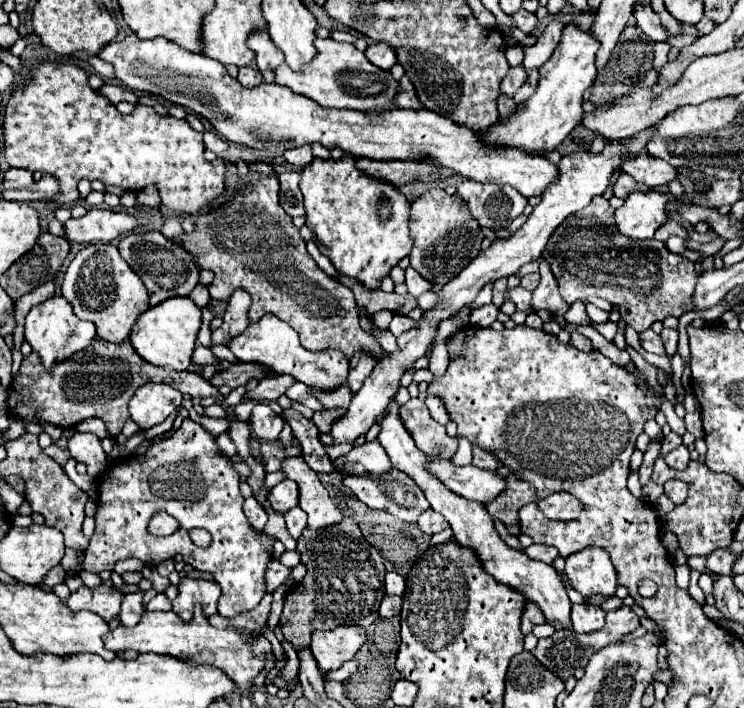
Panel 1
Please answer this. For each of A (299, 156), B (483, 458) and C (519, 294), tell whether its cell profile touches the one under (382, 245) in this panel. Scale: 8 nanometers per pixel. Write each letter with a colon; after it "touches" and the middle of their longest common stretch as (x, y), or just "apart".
A: touches (307, 164)
B: apart
C: apart

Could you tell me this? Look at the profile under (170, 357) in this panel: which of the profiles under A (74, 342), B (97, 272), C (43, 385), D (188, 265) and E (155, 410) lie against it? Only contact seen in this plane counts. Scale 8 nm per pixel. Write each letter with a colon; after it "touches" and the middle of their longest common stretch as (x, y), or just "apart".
A: apart
B: touches (136, 321)
C: touches (150, 363)
D: touches (168, 299)
E: apart

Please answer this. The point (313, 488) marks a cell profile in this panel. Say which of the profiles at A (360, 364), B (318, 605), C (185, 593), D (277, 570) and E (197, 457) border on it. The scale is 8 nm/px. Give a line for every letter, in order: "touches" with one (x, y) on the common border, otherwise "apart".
A: apart
B: touches (325, 526)
C: apart
D: apart
E: apart

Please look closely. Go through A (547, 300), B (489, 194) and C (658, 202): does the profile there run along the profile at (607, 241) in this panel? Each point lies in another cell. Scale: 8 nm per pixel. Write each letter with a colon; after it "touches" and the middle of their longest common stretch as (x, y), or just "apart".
A: touches (556, 281)
B: apart
C: touches (625, 234)

